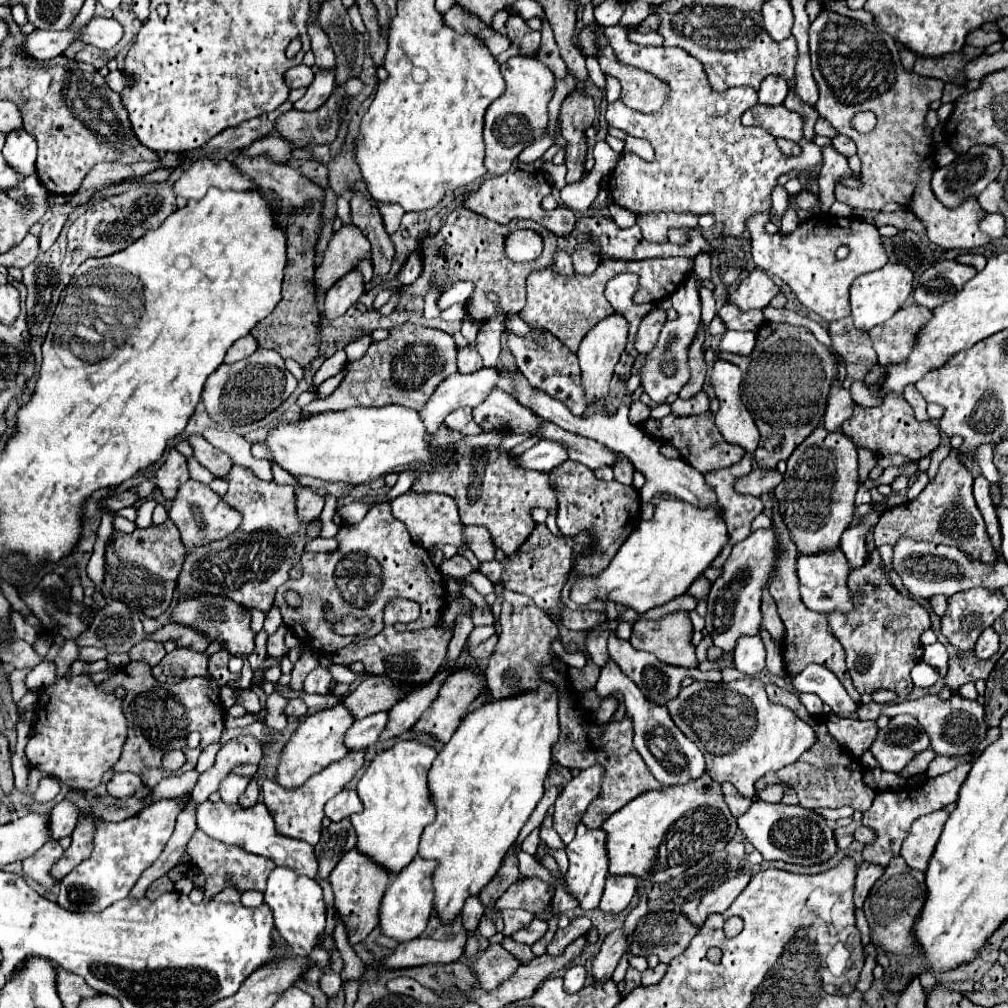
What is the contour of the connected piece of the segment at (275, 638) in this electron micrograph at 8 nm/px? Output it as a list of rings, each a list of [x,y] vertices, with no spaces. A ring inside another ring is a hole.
[[[281,625],[273,635],[269,635],[269,639],[267,639],[267,653],[269,655],[281,659],[281,655],[287,653],[287,647],[285,647],[285,641],[283,641],[285,633],[287,633],[287,625]]]

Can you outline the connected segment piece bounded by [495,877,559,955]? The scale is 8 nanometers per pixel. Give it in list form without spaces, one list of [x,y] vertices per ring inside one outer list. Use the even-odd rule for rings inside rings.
[[[533,877],[533,879],[523,879],[523,881],[513,883],[505,891],[505,895],[495,903],[495,907],[498,909],[523,909],[523,911],[529,911],[535,917],[547,921],[547,925],[549,925],[547,933],[537,943],[531,945],[535,955],[545,953],[547,945],[551,943],[551,939],[557,931],[559,913],[551,911],[553,895],[555,895],[555,889],[547,881]]]

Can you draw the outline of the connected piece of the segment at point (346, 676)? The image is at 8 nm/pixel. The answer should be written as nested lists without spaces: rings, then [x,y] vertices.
[[[329,665],[329,673],[333,675],[333,679],[335,681],[339,681],[339,683],[353,683],[353,681],[357,681],[359,679],[359,673],[353,673],[351,669],[347,669],[345,665]]]

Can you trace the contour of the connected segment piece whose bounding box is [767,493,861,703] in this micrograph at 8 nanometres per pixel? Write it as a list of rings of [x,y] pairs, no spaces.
[[[771,493],[771,499],[773,499],[773,527],[775,527],[775,531],[779,531],[779,543],[783,543],[783,545],[787,547],[787,555],[783,555],[783,559],[779,559],[779,563],[775,565],[775,571],[771,573],[771,583],[767,585],[769,591],[771,591],[771,595],[773,595],[773,599],[775,599],[775,603],[777,603],[779,617],[781,617],[781,621],[783,621],[783,625],[785,625],[785,639],[783,639],[783,643],[781,643],[785,671],[787,671],[789,675],[797,675],[797,673],[803,671],[809,663],[819,663],[819,665],[827,667],[829,671],[833,671],[833,673],[837,675],[837,679],[841,681],[841,685],[843,685],[843,687],[847,689],[847,693],[851,695],[851,699],[859,703],[859,701],[861,701],[861,695],[855,691],[855,687],[853,687],[853,683],[851,683],[851,677],[847,675],[845,651],[843,651],[841,643],[831,635],[831,631],[829,631],[829,627],[827,627],[827,619],[825,619],[825,615],[819,615],[819,613],[815,613],[815,611],[809,611],[809,609],[803,605],[803,601],[801,601],[801,595],[799,595],[799,579],[797,579],[797,573],[795,573],[795,557],[797,557],[797,549],[795,549],[795,543],[793,543],[791,537],[789,537],[789,531],[787,531],[783,519],[781,519],[781,515],[779,515],[777,499],[773,497],[773,493]]]

